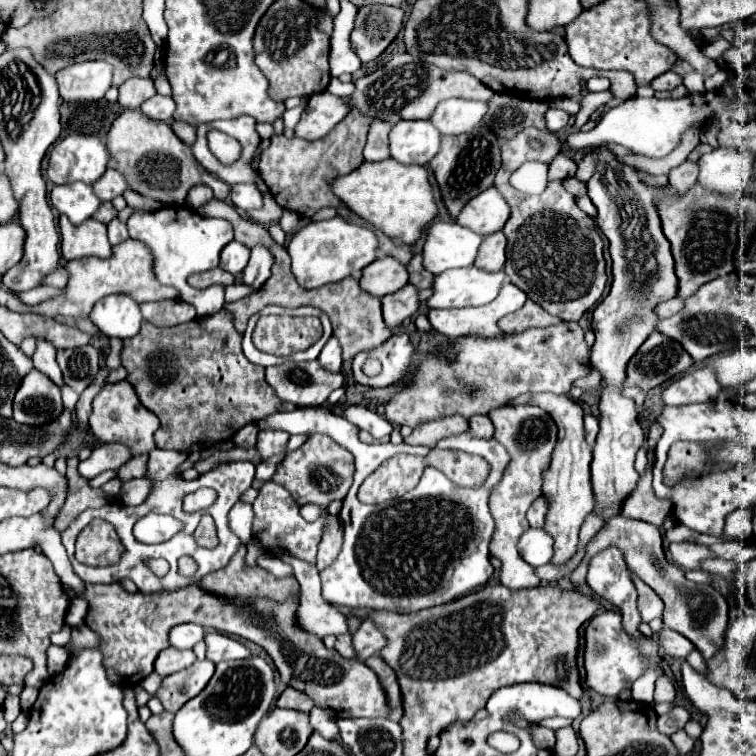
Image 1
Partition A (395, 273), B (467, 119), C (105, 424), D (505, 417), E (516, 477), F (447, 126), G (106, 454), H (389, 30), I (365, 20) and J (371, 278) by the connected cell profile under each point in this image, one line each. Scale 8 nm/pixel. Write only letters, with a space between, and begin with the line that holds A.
A J
B F
C
D E
G
H I

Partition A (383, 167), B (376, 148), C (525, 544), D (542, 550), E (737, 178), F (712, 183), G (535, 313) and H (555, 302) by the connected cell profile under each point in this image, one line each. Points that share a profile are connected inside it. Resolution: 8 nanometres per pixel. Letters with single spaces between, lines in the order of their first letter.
A
B
C D
E F
G
H

